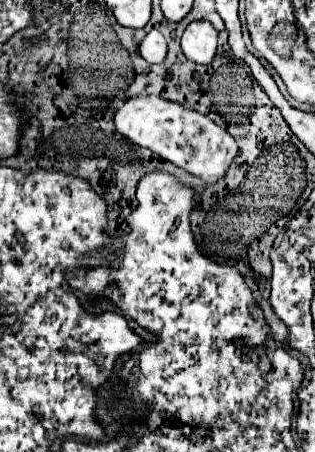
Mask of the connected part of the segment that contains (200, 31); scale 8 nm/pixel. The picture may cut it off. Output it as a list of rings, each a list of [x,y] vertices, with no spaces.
[[[194,20],[182,34],[182,52],[196,64],[210,64],[216,54],[218,32],[206,20]]]

